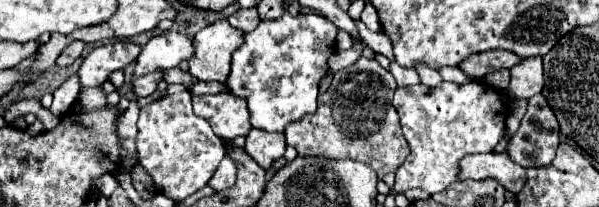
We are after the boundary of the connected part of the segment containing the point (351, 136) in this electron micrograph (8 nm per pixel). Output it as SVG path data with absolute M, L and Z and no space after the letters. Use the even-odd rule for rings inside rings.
M362 56L352 66L336 72L330 86L334 86L334 90L330 88L318 98L318 110L314 114L286 126L286 144L294 146L300 156L350 158L364 162L378 174L378 178L396 172L410 154L410 148L392 106L392 94L396 90L392 74L376 60L366 60Z

